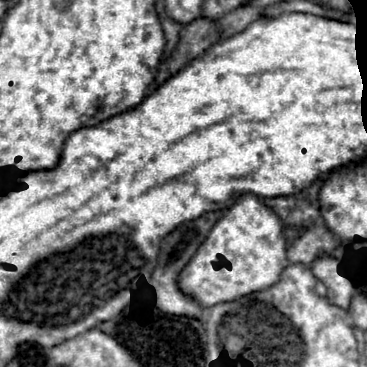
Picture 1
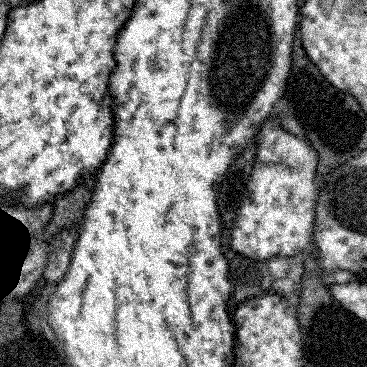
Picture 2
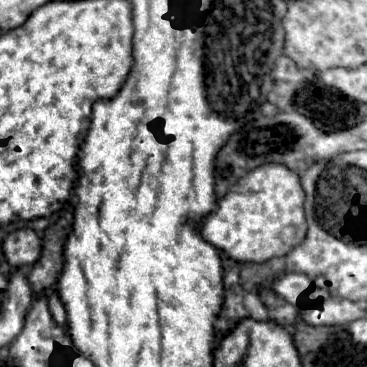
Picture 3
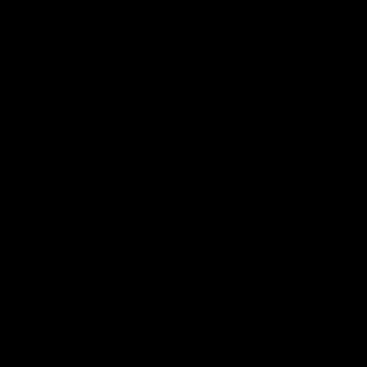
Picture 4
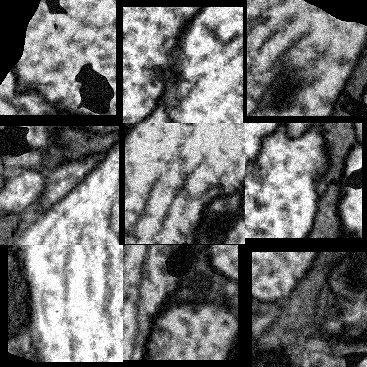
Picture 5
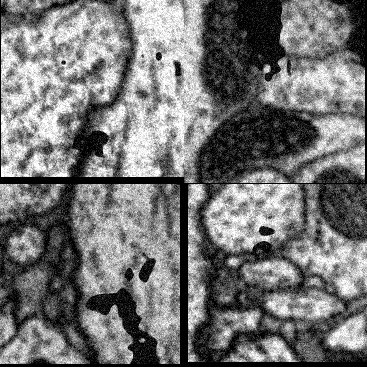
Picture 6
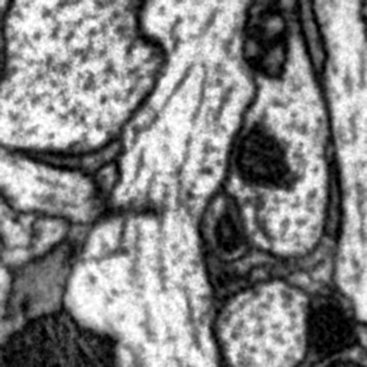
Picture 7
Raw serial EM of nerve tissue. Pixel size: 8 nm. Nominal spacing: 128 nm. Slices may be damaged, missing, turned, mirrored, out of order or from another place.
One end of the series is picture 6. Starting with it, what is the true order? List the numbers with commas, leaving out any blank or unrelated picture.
6, 3, 1, 2, 5, 7

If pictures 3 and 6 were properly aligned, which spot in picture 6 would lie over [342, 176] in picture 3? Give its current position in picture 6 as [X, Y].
[339, 175]

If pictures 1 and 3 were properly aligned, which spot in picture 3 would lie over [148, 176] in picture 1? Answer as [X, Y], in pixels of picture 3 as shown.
[165, 154]

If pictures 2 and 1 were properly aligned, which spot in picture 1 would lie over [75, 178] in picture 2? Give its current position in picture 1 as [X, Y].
[141, 83]

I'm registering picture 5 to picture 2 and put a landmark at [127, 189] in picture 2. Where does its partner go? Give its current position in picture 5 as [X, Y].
[132, 165]

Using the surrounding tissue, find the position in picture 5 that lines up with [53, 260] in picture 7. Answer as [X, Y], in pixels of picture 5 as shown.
[29, 205]

